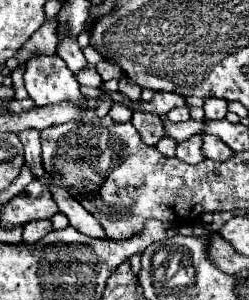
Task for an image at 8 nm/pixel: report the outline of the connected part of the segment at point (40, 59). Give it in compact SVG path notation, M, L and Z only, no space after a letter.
M37 56L29 60L25 88L37 106L59 104L65 100L73 104L85 104L79 82L75 80L73 72L65 68L65 62L59 56Z

